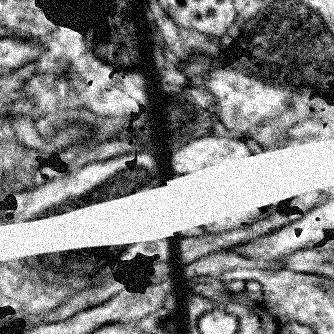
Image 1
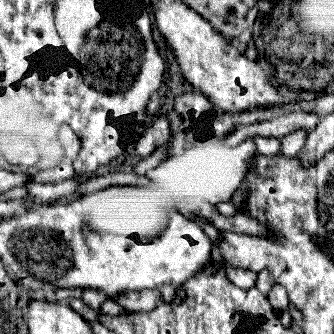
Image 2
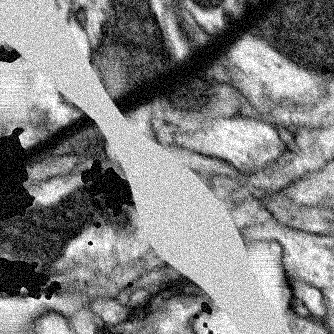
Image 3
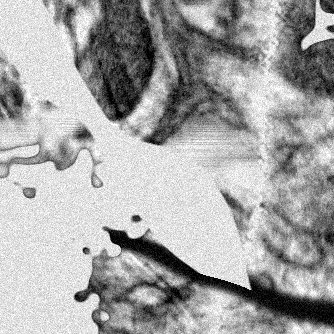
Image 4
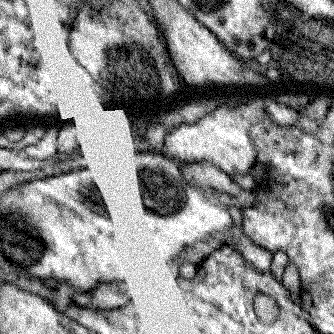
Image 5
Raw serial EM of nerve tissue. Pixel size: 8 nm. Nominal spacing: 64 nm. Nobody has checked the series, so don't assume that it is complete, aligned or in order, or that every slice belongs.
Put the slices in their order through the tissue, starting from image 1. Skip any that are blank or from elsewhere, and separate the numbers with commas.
1, 3, 4, 2, 5

